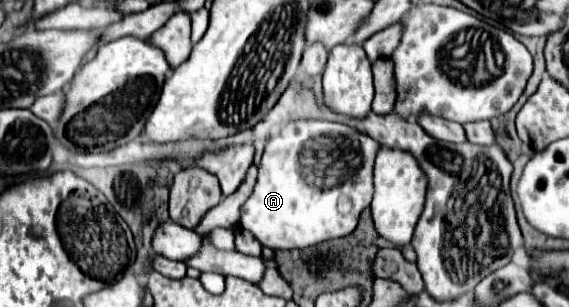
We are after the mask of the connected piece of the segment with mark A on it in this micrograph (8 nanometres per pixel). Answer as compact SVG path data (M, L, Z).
M295 120L265 146L257 186L251 198L241 208L241 228L247 228L263 246L273 250L307 248L319 242L347 236L355 230L359 214L373 198L373 162L379 144L367 134L353 130L347 124L327 120Z

